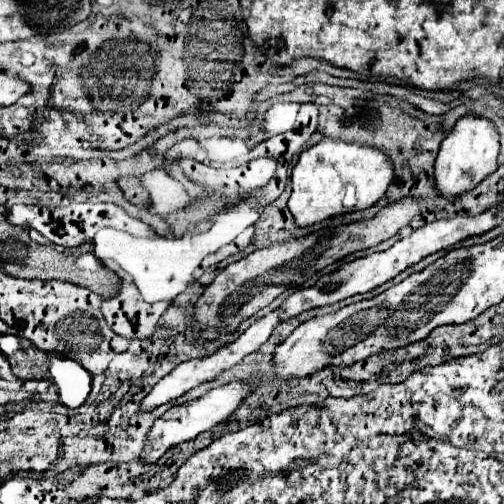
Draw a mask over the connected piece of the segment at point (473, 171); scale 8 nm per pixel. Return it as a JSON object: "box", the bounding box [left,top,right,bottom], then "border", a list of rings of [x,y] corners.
{"box":[434,115,500,201],"border":[[[474,115],[462,117],[452,129],[452,133],[440,145],[440,153],[434,163],[436,193],[448,201],[454,201],[460,195],[468,193],[470,189],[474,189],[478,183],[482,183],[498,169],[496,163],[498,151],[500,151],[500,135],[488,119],[474,117]]]}

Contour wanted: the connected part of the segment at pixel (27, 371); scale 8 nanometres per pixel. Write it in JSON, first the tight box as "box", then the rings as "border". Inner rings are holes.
{"box":[8,347,54,379],"border":[[[36,347],[18,349],[14,355],[8,357],[12,373],[18,379],[46,379],[48,367],[54,355],[48,355]]]}

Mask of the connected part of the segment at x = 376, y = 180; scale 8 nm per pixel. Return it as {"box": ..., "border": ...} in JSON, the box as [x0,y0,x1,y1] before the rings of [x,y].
{"box":[288,137,394,227],"border":[[[326,137],[318,145],[302,151],[300,161],[292,171],[292,195],[288,199],[288,209],[294,217],[294,225],[308,227],[336,215],[364,211],[376,205],[392,179],[394,171],[384,151],[370,145],[344,143],[340,139]]]}

